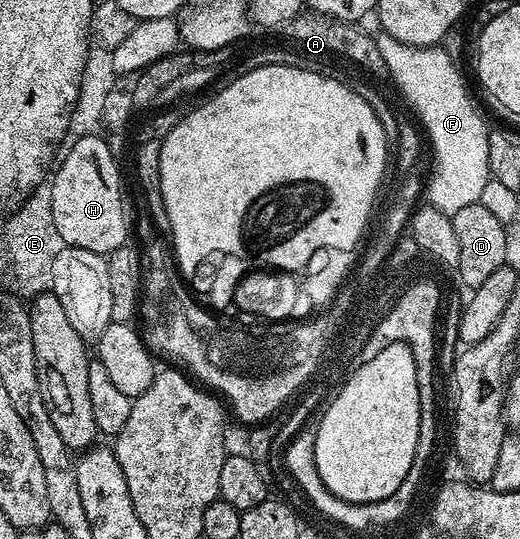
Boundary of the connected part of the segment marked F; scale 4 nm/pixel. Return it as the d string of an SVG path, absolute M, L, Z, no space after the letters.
M386 33L376 38L376 44L395 88L404 93L427 141L432 141L433 174L428 182L427 205L453 214L466 204L478 202L490 180L486 149L489 127L476 111L457 63L439 45L407 46Z

